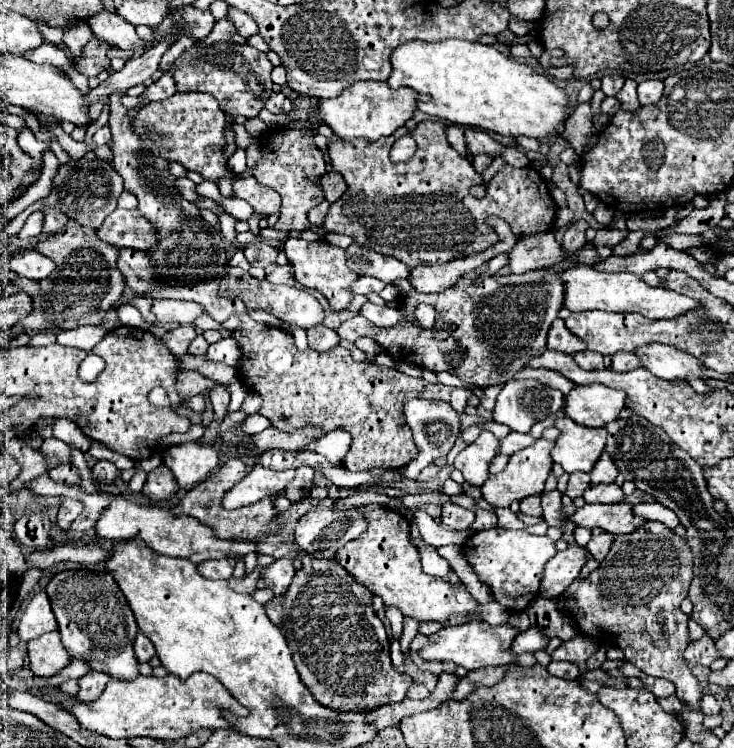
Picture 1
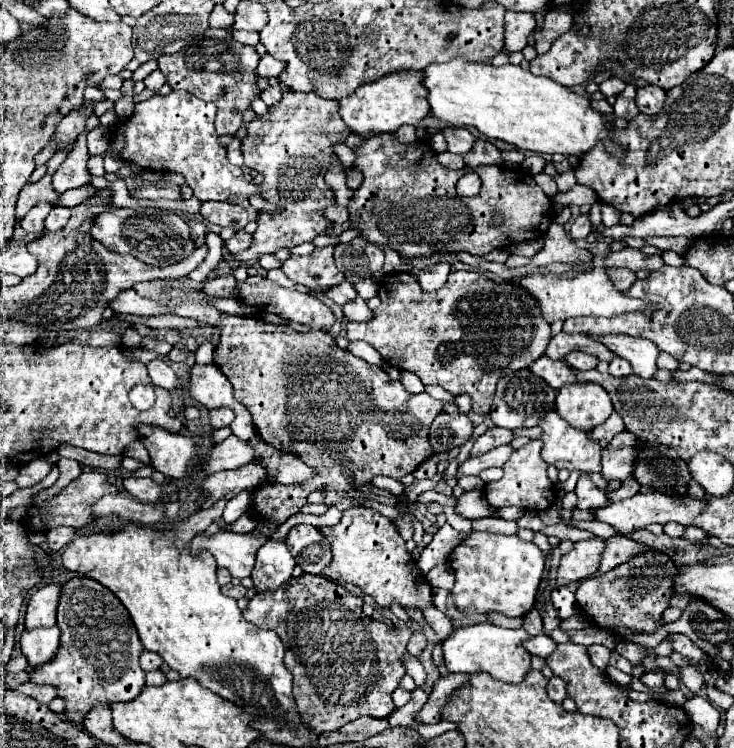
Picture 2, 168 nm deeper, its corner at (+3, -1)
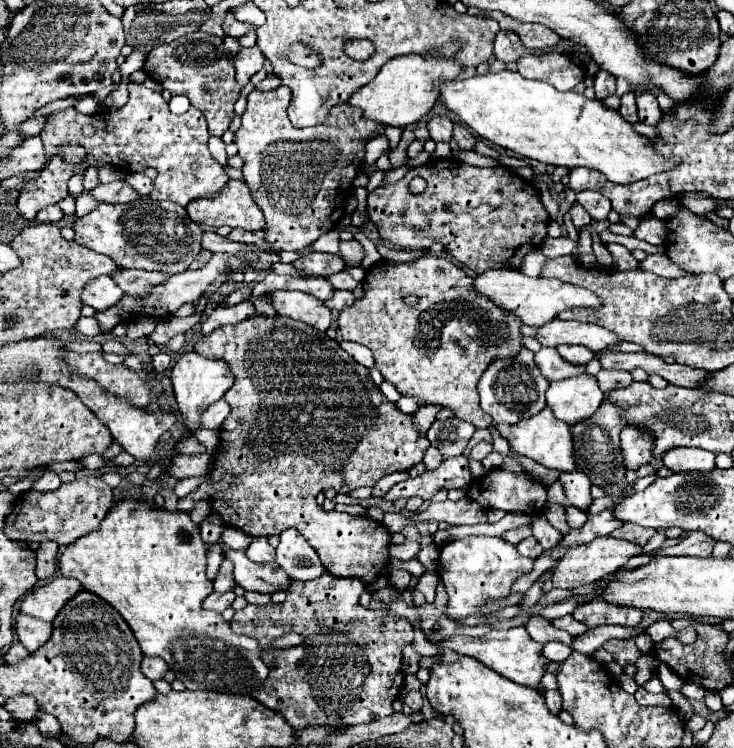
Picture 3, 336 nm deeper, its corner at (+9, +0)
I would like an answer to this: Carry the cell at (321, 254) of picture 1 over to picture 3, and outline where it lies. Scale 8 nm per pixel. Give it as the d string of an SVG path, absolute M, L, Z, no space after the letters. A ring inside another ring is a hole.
M308 253L294 263L302 277L328 277L344 271L344 261L330 253Z

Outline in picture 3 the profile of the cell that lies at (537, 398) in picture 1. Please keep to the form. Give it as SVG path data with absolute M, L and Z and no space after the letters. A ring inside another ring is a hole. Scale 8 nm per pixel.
M522 349L514 357L494 359L494 363L488 365L488 369L484 371L484 375L480 377L480 383L478 383L480 405L494 419L494 423L514 425L520 419L532 417L546 407L544 391L548 389L548 385L550 383L544 379L544 375L540 373L540 369L534 363L534 353L528 349Z

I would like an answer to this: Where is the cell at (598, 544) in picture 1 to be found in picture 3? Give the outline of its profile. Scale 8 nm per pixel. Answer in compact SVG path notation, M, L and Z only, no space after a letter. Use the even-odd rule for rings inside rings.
M688 533L688 537L680 539L678 545L674 547L666 547L660 549L660 553L656 557L674 557L674 555L692 555L692 557L710 557L712 549L714 549L714 539L710 535L704 533Z

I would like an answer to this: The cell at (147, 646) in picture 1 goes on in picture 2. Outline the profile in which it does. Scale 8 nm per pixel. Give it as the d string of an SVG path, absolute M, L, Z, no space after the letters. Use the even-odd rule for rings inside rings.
M144 650L144 652L142 652L142 656L140 656L140 666L142 666L142 670L144 670L144 672L158 670L158 668L160 668L160 664L162 664L162 658L160 658L158 654L148 652L148 650Z

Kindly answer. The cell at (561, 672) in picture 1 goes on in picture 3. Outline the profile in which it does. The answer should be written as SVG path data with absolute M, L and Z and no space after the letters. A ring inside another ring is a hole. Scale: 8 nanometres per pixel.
M546 691L544 697L546 697L546 705L548 705L550 713L558 715L560 709L562 709L562 697L560 697L560 693L558 691Z

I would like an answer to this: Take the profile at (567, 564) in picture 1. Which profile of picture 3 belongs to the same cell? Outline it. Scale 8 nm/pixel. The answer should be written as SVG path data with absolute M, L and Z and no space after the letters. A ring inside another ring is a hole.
M596 537L588 545L578 545L568 549L568 553L558 561L558 565L552 571L552 583L556 589L576 589L586 583L594 583L600 579L606 579L614 571L622 569L630 557L640 555L642 547L634 545L626 539L614 539L614 537Z

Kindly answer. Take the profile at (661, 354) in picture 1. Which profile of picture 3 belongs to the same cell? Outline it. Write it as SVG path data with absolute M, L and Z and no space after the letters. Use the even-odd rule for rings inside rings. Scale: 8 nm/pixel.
M552 319L550 323L538 327L534 339L538 339L542 347L558 347L562 343L568 343L568 345L584 345L594 353L604 351L620 341L618 335L606 331L604 327L580 321L560 321L560 319Z

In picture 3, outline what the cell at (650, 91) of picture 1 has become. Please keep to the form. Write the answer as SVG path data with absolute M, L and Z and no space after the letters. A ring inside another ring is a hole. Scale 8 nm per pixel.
M644 93L644 95L638 95L638 117L644 125L652 125L656 127L662 119L662 111L658 107L658 101L656 101L656 95L652 93Z

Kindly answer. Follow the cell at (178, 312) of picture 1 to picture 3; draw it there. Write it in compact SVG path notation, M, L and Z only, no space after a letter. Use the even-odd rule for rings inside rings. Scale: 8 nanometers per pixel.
M102 275L100 279L92 279L92 283L88 283L88 287L84 287L80 297L82 297L82 303L94 307L96 311L104 311L104 309L116 305L122 295L124 295L124 291L108 275Z

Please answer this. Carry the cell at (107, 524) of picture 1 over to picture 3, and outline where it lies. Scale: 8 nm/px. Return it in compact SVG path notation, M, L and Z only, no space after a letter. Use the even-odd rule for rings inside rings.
M226 547L226 557L234 563L234 577L240 587L246 591L256 593L276 593L276 591L288 591L292 585L292 577L284 573L282 567L278 567L274 561L266 565L252 563L244 551L232 551Z

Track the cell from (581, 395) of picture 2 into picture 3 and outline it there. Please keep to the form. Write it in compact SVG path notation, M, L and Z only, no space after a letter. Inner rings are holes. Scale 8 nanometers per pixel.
M582 373L572 379L552 381L546 391L546 403L554 411L556 419L572 425L578 419L588 419L600 407L604 393L600 391L596 377Z

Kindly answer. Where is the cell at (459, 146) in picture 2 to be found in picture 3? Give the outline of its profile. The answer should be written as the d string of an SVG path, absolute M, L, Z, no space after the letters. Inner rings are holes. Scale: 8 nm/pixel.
M438 115L438 117L432 117L430 121L428 121L428 131L430 131L430 137L432 137L432 141L446 141L446 143L450 143L450 139L452 139L452 127L454 127L454 123L448 119L448 117L444 117L444 115Z

